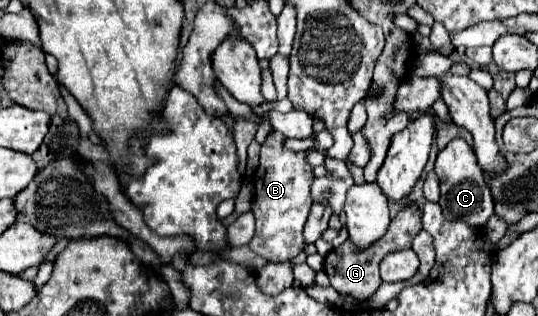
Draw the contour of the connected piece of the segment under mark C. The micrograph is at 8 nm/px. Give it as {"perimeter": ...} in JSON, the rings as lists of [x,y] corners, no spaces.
{"perimeter":[[[452,139],[446,149],[438,153],[436,175],[440,177],[440,207],[446,219],[462,219],[468,225],[484,227],[488,217],[494,213],[494,201],[490,195],[490,187],[484,179],[484,171],[478,167],[476,155],[472,147],[464,139]]]}

